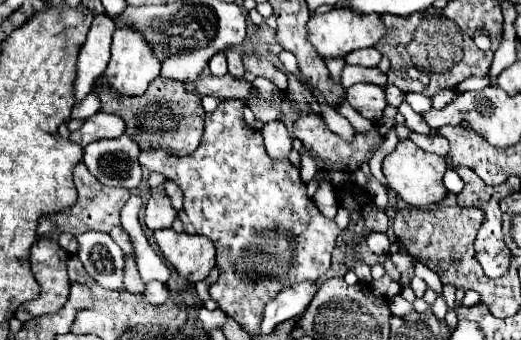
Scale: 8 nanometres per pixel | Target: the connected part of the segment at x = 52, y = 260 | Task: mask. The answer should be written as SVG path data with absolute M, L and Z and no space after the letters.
M42 237L32 247L32 273L42 287L40 297L34 301L26 301L18 307L16 317L20 321L28 321L46 313L56 313L64 307L68 299L68 273L66 273L68 253L60 249L60 245L52 239Z

